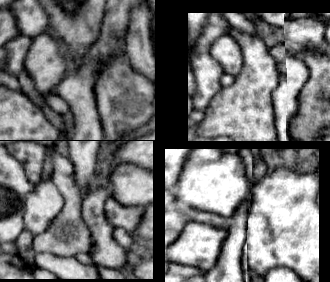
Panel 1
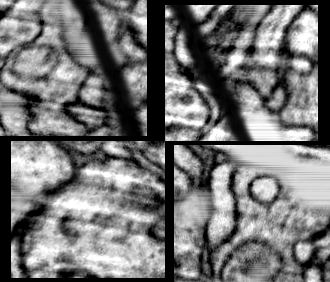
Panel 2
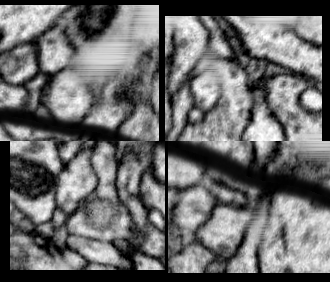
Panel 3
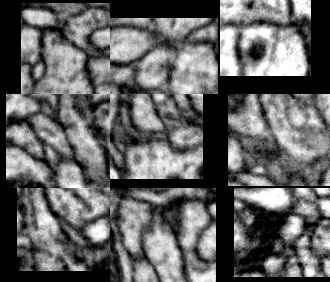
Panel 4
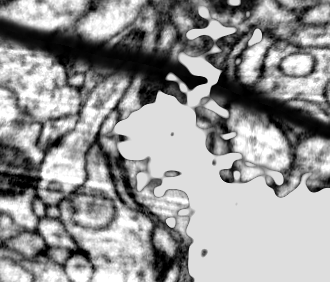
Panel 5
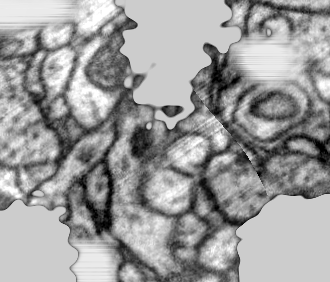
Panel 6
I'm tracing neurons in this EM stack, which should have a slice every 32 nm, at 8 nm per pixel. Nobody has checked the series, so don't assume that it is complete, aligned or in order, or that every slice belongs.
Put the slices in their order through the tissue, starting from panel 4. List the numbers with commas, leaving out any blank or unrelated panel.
4, 1, 3, 2, 6, 5

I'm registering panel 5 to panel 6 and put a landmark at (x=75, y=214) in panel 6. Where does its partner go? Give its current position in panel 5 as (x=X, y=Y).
(x=90, y=177)

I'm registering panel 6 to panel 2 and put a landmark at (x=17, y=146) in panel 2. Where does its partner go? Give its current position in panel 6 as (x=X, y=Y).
(x=219, y=170)

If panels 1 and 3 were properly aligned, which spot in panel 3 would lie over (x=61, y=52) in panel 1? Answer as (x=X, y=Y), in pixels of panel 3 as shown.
(x=83, y=90)

